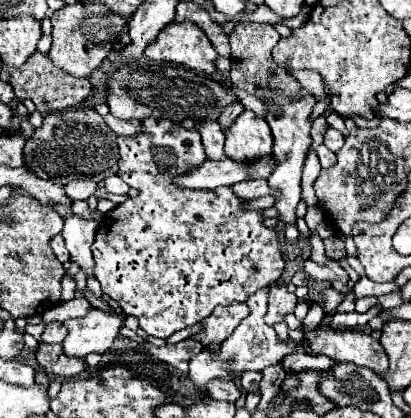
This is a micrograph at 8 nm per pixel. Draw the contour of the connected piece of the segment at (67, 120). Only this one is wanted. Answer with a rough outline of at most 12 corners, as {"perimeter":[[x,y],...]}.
{"perimeter":[[94,108],[48,114],[24,146],[36,176],[118,172],[118,136]]}

